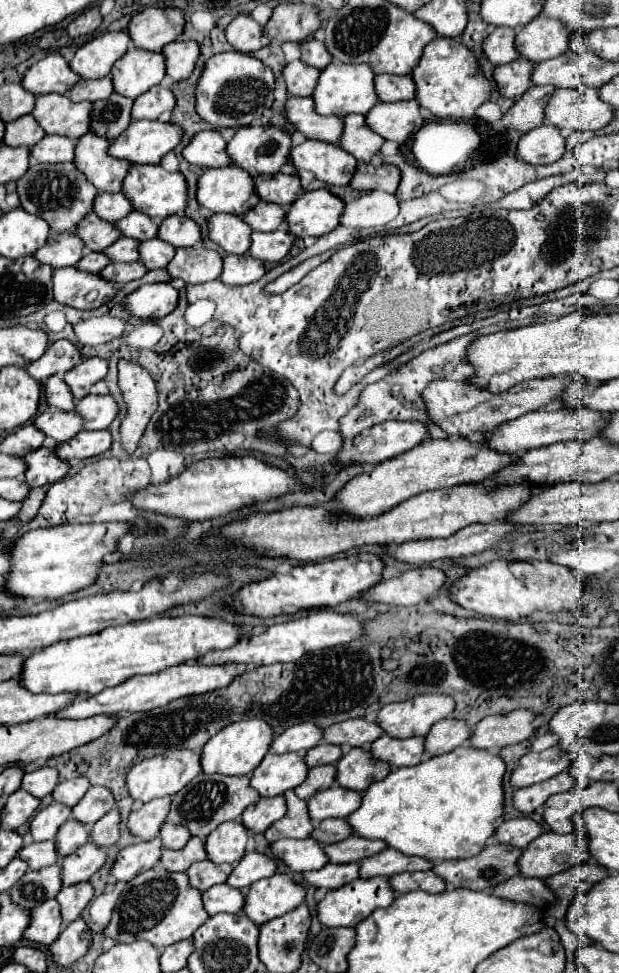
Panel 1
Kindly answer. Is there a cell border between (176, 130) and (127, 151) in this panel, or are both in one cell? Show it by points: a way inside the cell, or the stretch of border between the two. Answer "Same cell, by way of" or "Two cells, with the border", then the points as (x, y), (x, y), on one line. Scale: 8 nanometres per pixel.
Same cell, by way of (134, 143)

